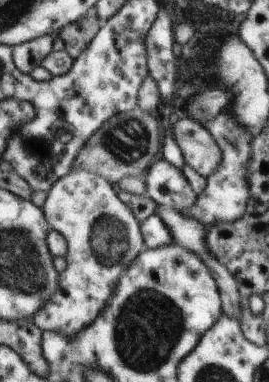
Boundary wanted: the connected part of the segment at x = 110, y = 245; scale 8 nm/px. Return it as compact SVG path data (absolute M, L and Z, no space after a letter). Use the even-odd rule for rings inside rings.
M72 171L72 174L62 178L48 193L44 209L52 230L65 234L70 243L70 250L66 256L69 266L61 273L60 290L36 314L34 322L46 332L64 332L66 336L78 336L104 316L104 310L111 305L112 298L119 292L119 284L123 281L124 274L139 254L147 249L142 224L132 214L132 208L120 198L118 185L110 182L100 171Z

